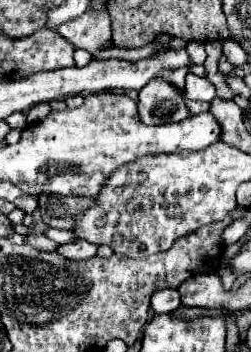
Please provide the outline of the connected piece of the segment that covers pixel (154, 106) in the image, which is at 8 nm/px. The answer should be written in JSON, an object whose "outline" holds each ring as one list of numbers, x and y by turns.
{"outline":[[151,80,139,92,139,118,143,124,171,124,189,116,185,102,171,84]]}

